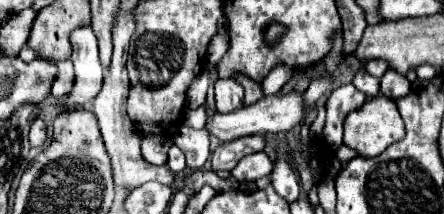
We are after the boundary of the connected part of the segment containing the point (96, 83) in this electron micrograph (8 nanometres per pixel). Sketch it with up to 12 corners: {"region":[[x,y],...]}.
{"region":[[90,26],[72,32],[74,88],[64,110],[98,96],[104,68]]}

